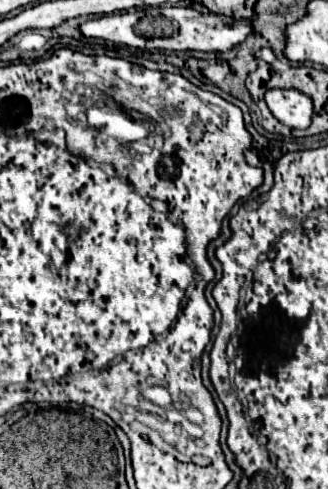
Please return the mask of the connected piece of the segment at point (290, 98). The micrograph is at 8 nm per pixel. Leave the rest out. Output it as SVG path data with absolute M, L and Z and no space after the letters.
M269 89L265 101L271 113L289 127L305 129L311 123L311 99L295 89Z

